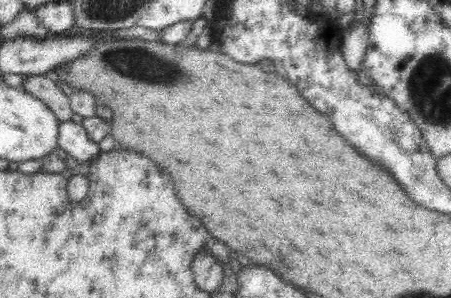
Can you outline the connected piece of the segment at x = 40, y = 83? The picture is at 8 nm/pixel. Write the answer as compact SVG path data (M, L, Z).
M24 75L20 89L43 101L58 118L58 121L70 120L69 97L62 92L60 86L50 75Z

